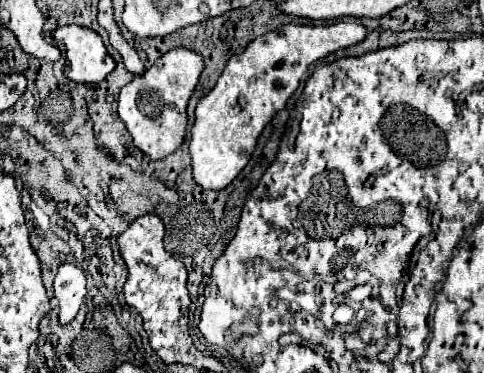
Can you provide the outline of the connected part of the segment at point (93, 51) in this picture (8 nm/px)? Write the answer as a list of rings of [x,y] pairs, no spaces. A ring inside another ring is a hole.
[[[63,25],[51,35],[55,41],[65,45],[65,57],[69,61],[67,77],[75,83],[103,81],[115,69],[115,59],[107,53],[101,35],[93,29],[81,25]]]

